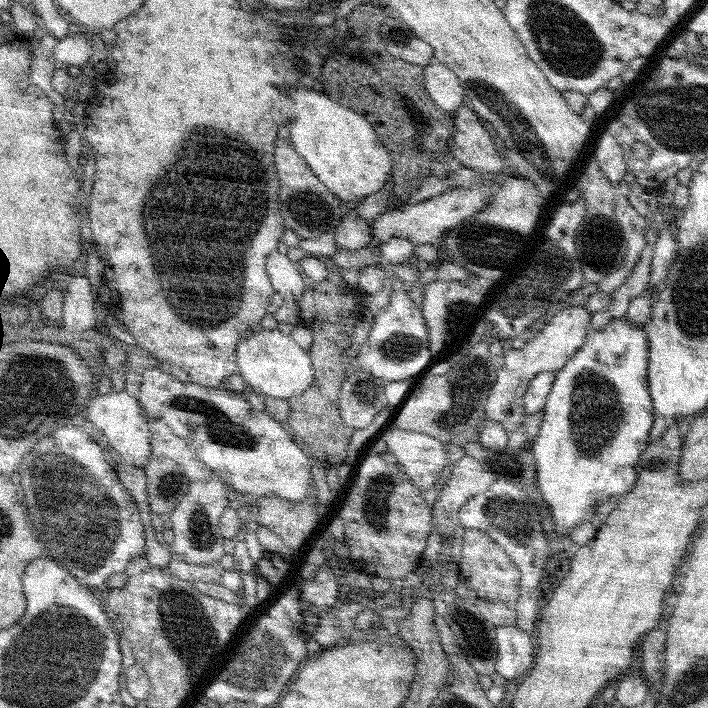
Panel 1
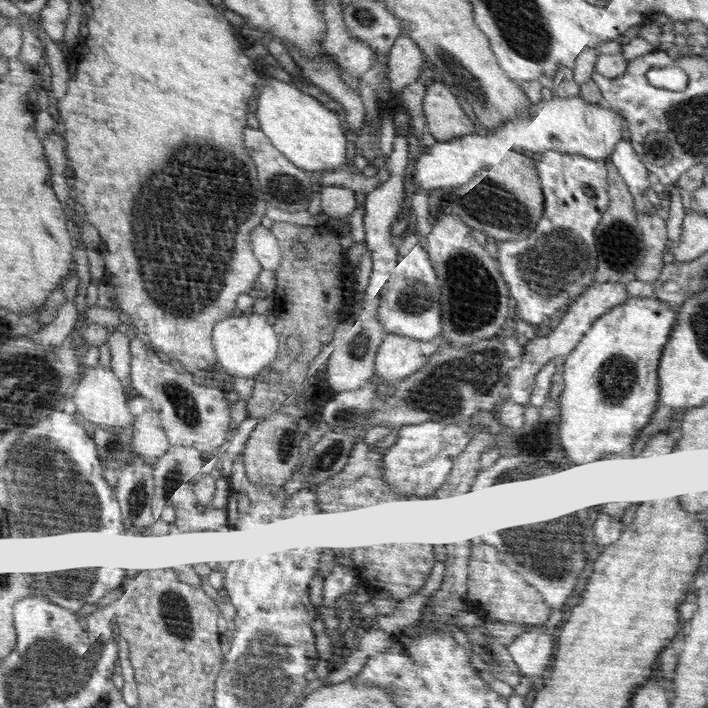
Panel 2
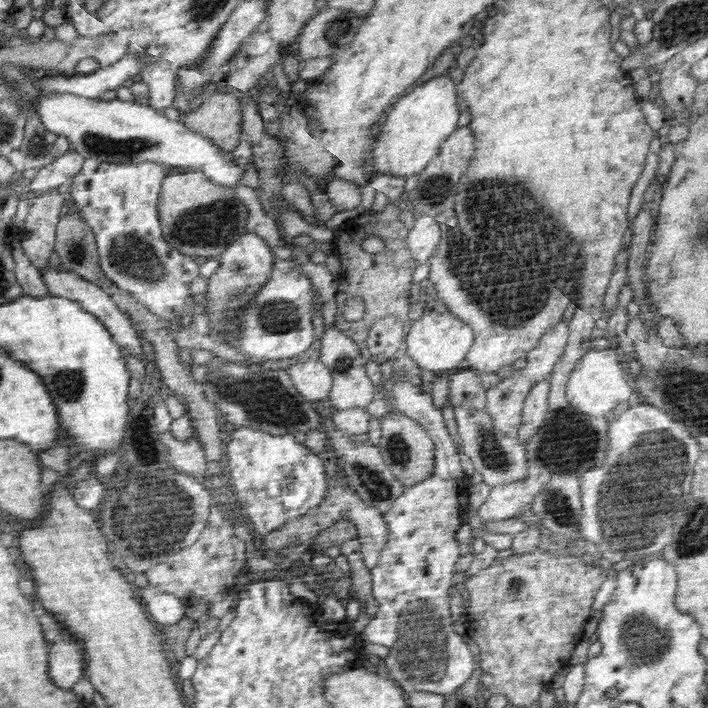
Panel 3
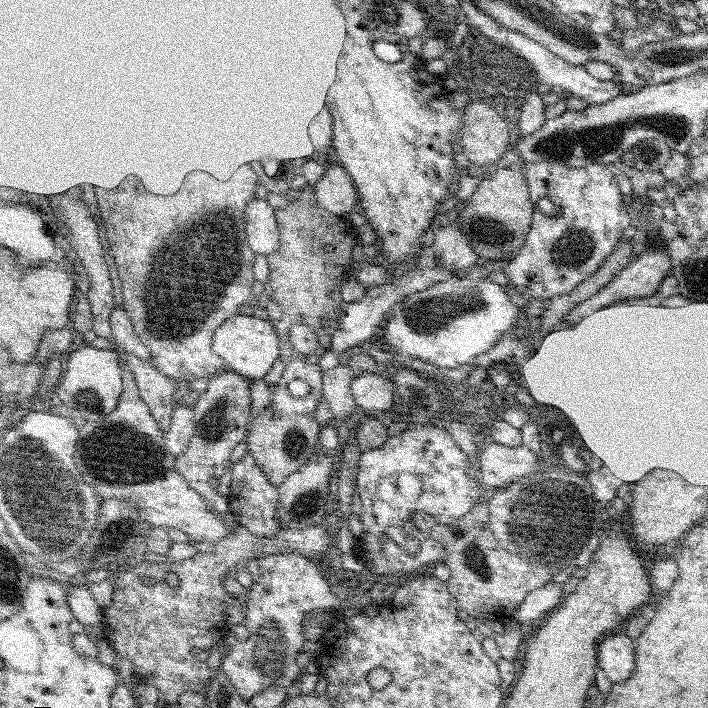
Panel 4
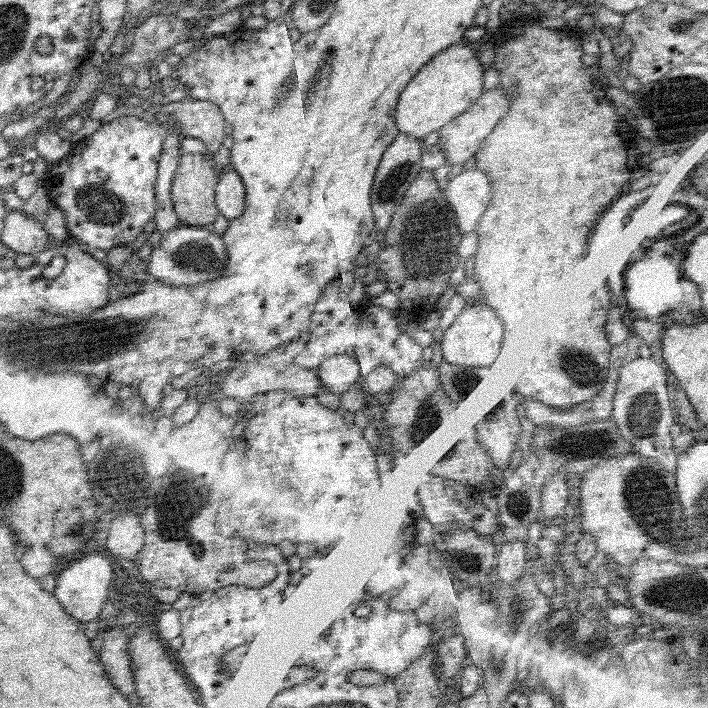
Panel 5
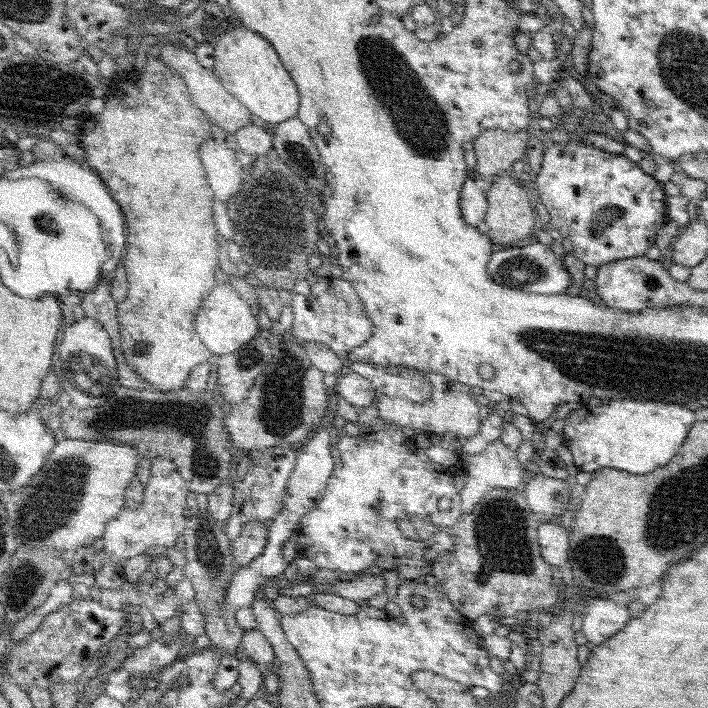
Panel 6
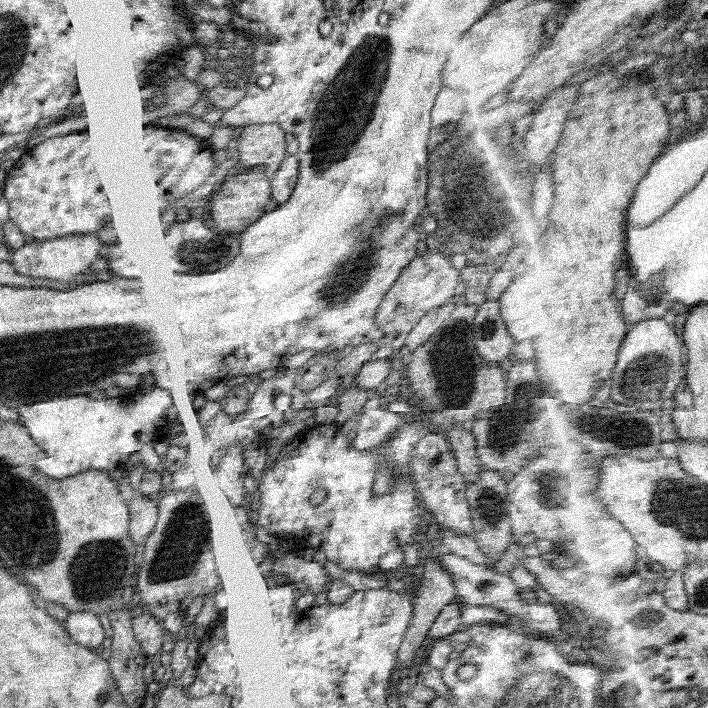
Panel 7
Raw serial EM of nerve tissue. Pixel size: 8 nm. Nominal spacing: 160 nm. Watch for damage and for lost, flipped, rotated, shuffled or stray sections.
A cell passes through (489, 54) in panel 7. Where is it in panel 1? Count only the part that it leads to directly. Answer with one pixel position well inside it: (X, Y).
(338, 144)

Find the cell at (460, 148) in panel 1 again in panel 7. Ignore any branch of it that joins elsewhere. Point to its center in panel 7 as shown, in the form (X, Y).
(264, 144)

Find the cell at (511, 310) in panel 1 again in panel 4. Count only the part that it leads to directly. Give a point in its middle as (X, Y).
(582, 217)

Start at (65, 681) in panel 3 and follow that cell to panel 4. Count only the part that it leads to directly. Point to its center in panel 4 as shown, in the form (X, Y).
(617, 652)

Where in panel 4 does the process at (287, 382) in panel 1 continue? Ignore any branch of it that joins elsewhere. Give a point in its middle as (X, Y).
(249, 345)

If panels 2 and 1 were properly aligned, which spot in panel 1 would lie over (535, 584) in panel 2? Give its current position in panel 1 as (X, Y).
(517, 564)

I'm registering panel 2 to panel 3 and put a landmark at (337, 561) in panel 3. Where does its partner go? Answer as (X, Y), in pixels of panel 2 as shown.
(350, 582)

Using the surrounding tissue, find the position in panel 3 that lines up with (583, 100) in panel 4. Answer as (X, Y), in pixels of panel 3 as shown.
(109, 92)

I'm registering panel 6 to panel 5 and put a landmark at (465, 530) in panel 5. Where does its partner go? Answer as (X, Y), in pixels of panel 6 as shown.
(265, 501)

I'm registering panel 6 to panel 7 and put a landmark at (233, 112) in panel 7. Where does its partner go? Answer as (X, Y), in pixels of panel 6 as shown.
(538, 124)

